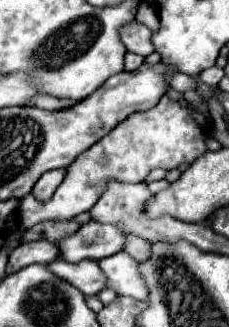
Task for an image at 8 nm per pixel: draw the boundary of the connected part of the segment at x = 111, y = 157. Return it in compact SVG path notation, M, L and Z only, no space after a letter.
M164 96L158 106L140 114L132 114L120 122L104 140L96 142L92 148L80 154L70 164L66 180L58 186L50 200L40 202L32 193L26 195L19 206L19 220L24 228L32 228L46 220L70 220L82 212L88 212L98 202L108 178L142 182L154 168L172 170L180 164L192 164L206 152L206 134L210 134L208 128L200 126L176 100Z

